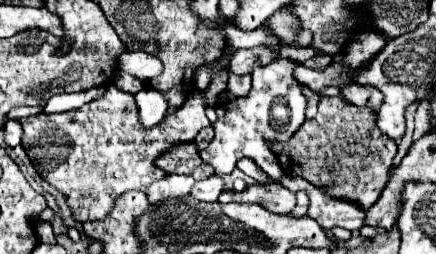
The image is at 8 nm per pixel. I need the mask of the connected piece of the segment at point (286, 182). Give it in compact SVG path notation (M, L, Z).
M282 176L282 186L286 186L292 192L306 192L310 198L308 216L314 218L322 228L334 228L342 226L346 230L360 230L364 224L364 214L354 208L354 204L346 204L346 200L334 200L324 190L314 188L312 184L306 184L306 180L298 180L298 176Z

